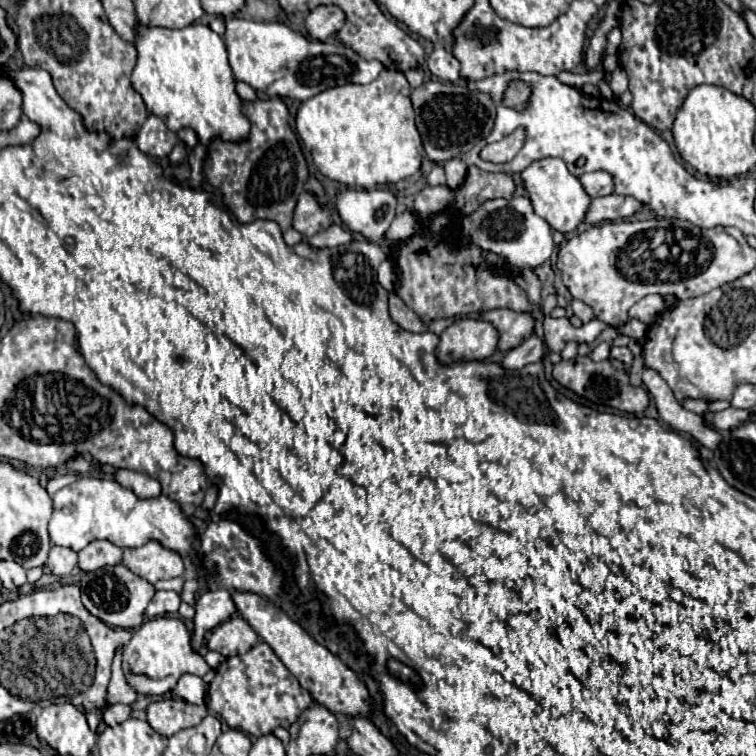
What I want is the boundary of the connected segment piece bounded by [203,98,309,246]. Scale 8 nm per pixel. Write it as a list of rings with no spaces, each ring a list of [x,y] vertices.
[[[280,98],[243,102],[243,114],[251,122],[251,132],[239,142],[225,142],[215,138],[203,164],[203,172],[211,186],[219,188],[225,204],[239,222],[253,222],[257,218],[275,220],[289,246],[295,246],[303,236],[291,226],[297,196],[309,178],[309,168],[295,132],[289,126],[289,110]]]

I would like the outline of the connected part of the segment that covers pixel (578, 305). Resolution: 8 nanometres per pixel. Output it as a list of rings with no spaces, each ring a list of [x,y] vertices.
[[[573,300],[572,310],[574,315],[577,316],[584,324],[595,318],[592,308],[580,300]]]

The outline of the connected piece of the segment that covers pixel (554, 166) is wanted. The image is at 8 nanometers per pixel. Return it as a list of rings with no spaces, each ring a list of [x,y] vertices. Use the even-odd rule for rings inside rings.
[[[543,158],[533,162],[527,170],[521,172],[523,180],[525,180],[525,188],[529,192],[529,198],[533,202],[535,214],[541,216],[543,220],[547,220],[547,224],[557,230],[557,232],[573,232],[579,228],[579,224],[585,222],[585,212],[589,212],[589,204],[591,204],[591,196],[585,192],[585,188],[581,186],[579,178],[575,178],[565,162],[561,158]]]

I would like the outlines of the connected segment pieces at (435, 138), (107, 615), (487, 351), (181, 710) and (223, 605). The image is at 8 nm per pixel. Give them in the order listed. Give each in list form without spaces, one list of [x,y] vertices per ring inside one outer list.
[[[439,80],[423,82],[419,88],[413,90],[411,100],[417,116],[417,130],[423,138],[425,152],[429,160],[439,164],[455,156],[463,156],[465,152],[469,152],[469,148],[473,148],[485,136],[489,136],[497,116],[497,108],[489,94],[469,92],[467,86],[451,82],[439,82]]]
[[[123,564],[105,566],[95,572],[87,572],[83,576],[83,580],[79,582],[79,588],[81,588],[83,606],[111,628],[137,628],[137,626],[141,626],[145,620],[145,608],[155,594],[155,588],[151,582],[139,578]]]
[[[479,318],[455,320],[437,346],[437,358],[443,364],[455,360],[485,360],[497,352],[499,332],[493,324]]]
[[[163,698],[151,702],[145,712],[149,726],[163,738],[169,738],[183,728],[197,726],[209,714],[205,704],[195,706],[179,698]]]
[[[214,587],[207,589],[199,596],[195,610],[197,610],[195,620],[193,620],[195,630],[193,630],[193,636],[191,636],[193,652],[197,652],[201,648],[205,632],[234,614],[236,607],[231,594],[227,590]]]

